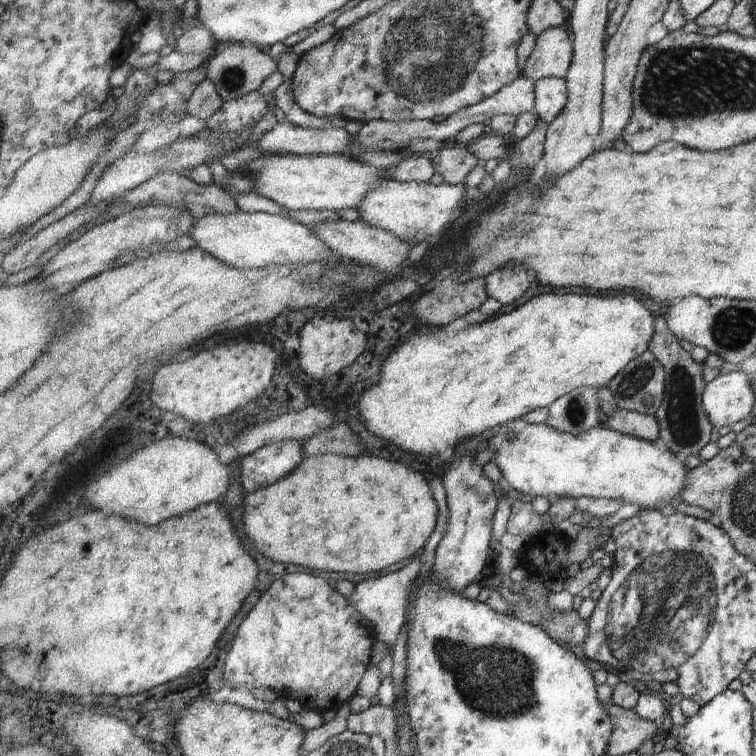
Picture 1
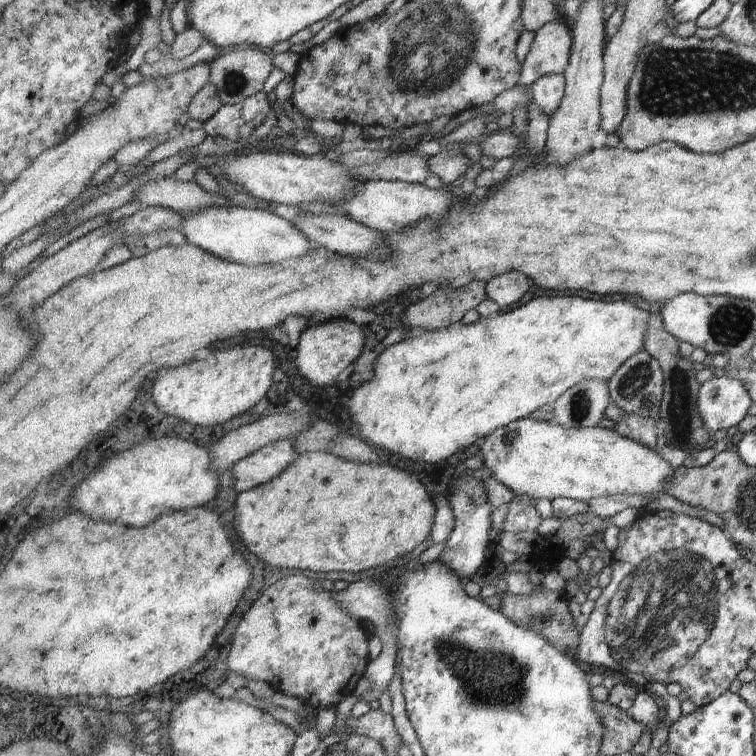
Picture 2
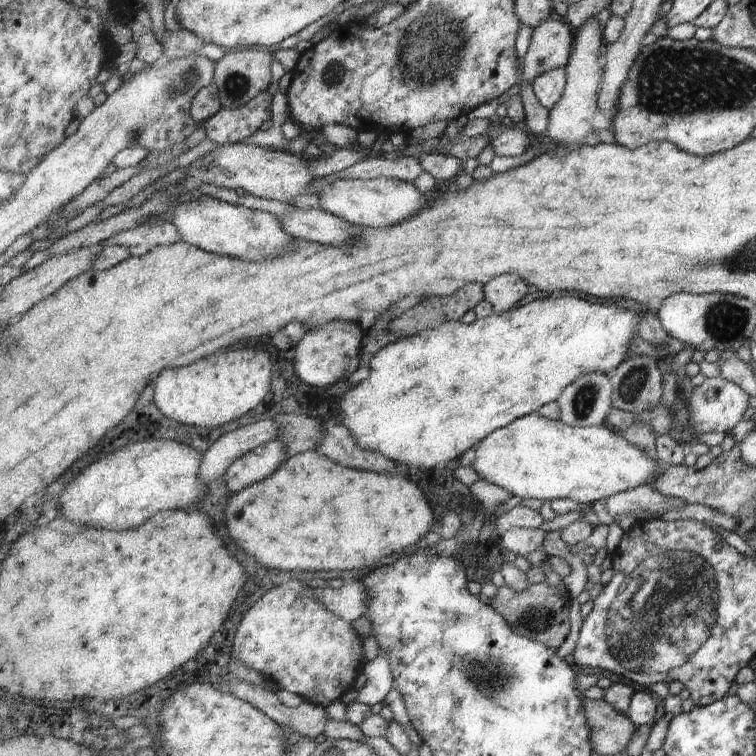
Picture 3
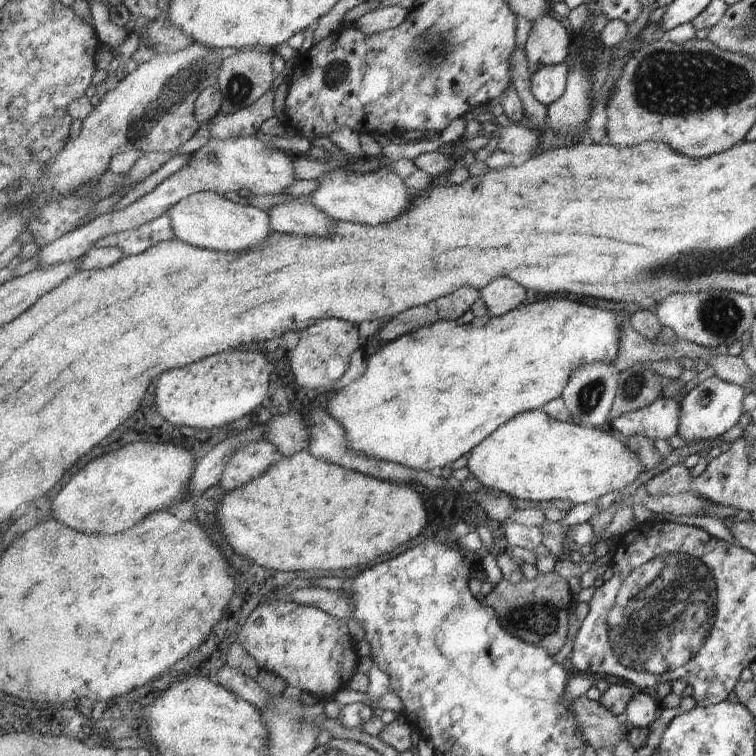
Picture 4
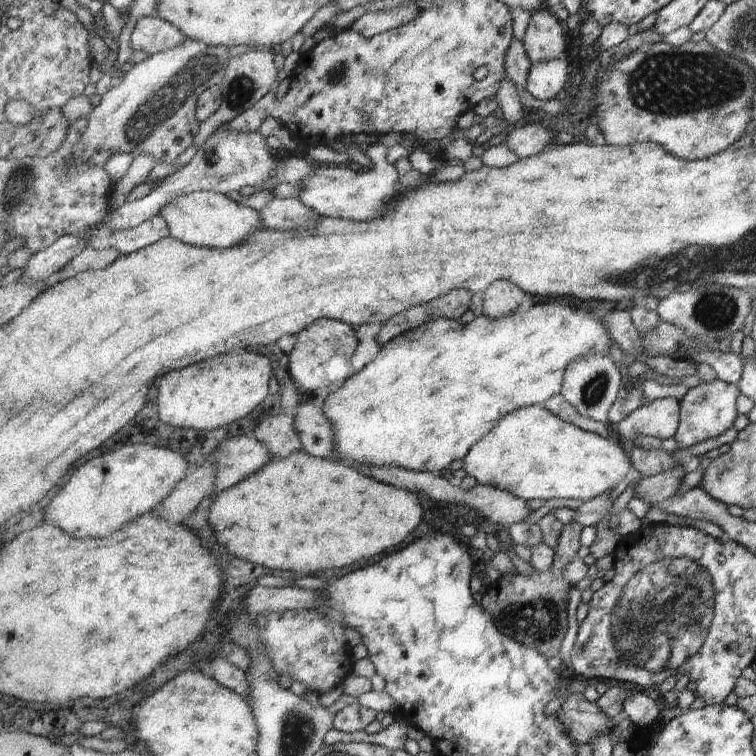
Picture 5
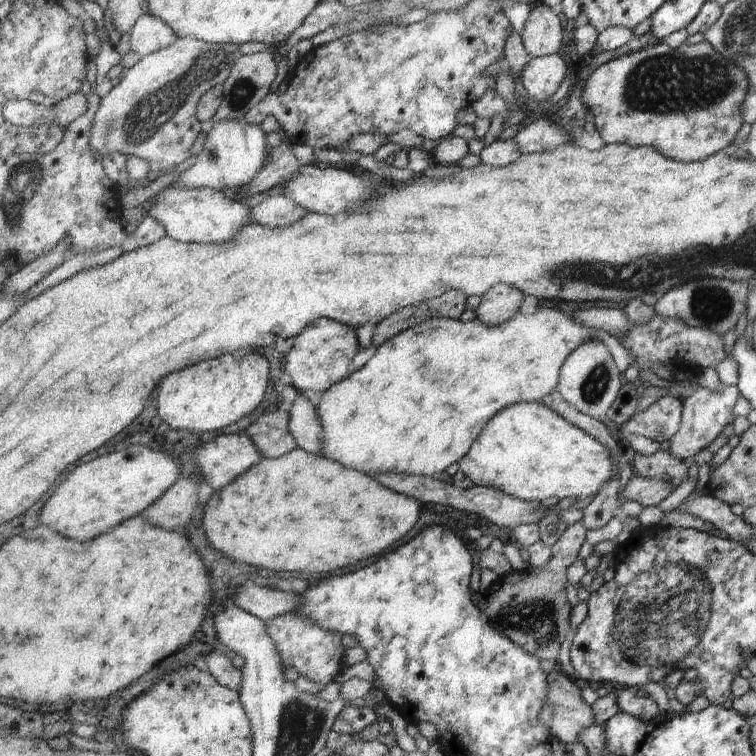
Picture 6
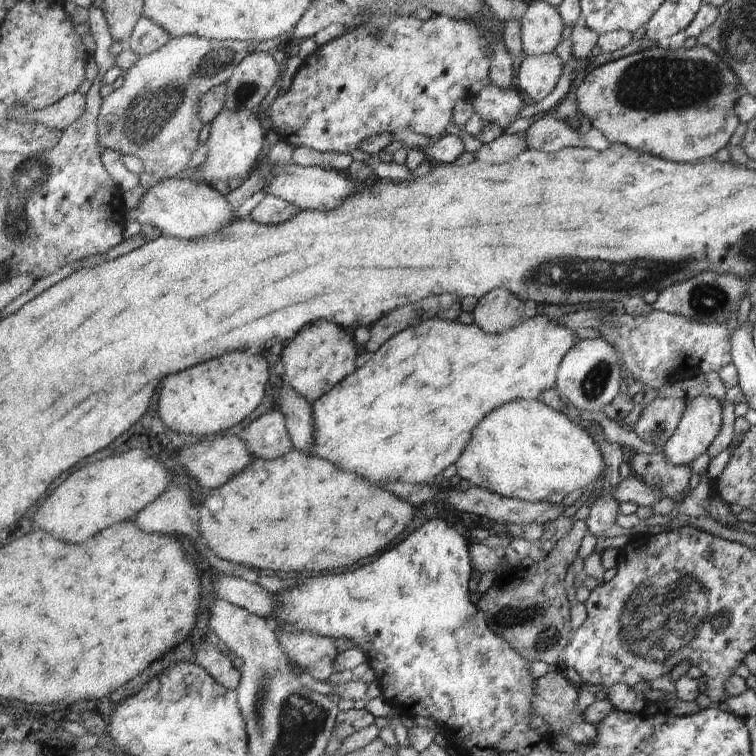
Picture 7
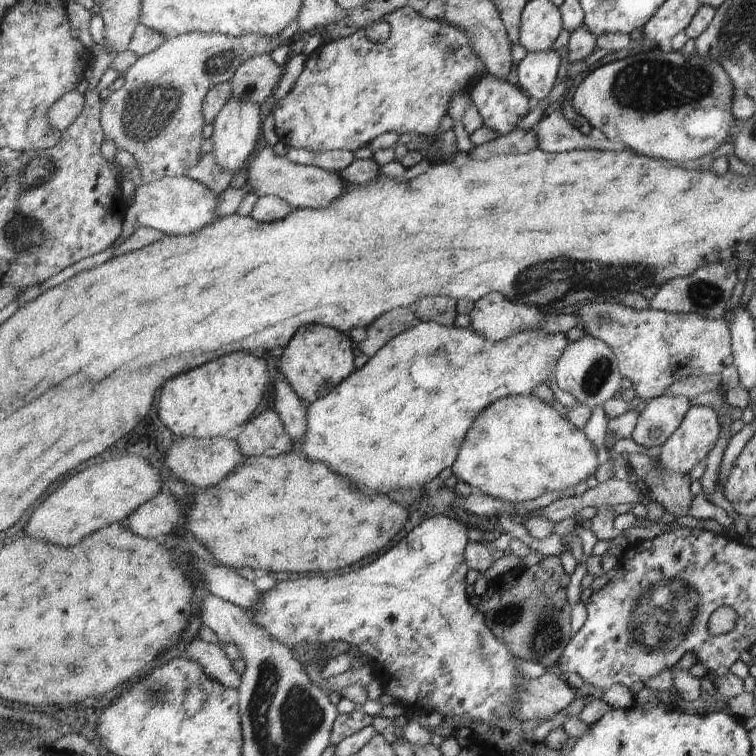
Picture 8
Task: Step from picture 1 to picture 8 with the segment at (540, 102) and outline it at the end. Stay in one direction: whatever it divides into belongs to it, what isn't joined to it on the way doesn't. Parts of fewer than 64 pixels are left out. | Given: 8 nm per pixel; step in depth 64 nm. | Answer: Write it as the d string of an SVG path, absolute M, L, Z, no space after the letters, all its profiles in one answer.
M555 50L528 51L516 68L516 83L534 102L551 96L561 68L561 54Z

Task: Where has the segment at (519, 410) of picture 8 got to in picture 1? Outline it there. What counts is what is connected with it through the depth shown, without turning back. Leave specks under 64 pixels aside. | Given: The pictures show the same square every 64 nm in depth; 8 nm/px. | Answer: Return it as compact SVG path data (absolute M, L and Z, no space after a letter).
M517 419L501 425L498 434L489 440L486 449L495 450L492 462L500 469L504 483L509 489L521 492L525 498L541 497L581 497L623 499L643 509L670 498L677 499L678 492L686 485L686 470L683 458L672 456L665 447L655 447L653 443L620 433L604 424L579 434L569 434L555 427L542 424L529 424L527 420Z

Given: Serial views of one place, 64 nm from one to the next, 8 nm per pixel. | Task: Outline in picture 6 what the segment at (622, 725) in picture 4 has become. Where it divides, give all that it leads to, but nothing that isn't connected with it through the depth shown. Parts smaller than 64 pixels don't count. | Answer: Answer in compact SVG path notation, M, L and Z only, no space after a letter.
M559 668L547 676L545 705L552 708L552 733L563 742L580 742L580 732L596 723L592 705L583 702L581 684L571 681Z

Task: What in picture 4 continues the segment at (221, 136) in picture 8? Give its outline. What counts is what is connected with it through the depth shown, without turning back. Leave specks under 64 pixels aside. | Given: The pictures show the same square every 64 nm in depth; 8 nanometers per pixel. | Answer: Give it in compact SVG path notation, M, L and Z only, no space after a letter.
M256 135L213 139L191 156L191 160L181 170L163 180L149 194L137 199L124 209L117 209L95 217L84 227L64 234L58 241L44 246L36 255L38 265L35 269L52 267L61 263L77 261L100 238L139 228L149 221L167 214L167 211L184 198L201 191L218 192L220 195L237 193L243 188L252 194L281 194L287 186L298 180L294 173L294 159L285 156L283 151L259 140Z

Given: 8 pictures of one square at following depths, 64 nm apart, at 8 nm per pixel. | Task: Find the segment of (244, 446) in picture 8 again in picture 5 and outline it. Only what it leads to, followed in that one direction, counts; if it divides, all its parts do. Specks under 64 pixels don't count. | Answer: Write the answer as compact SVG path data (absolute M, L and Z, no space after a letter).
M292 413L269 415L253 429L251 436L262 442L273 457L288 457L303 449Z

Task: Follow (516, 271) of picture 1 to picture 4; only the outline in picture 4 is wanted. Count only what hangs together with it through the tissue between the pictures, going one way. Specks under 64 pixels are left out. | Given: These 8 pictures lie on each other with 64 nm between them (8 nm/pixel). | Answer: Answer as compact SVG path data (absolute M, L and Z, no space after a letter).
M495 280L480 292L480 297L488 306L488 314L500 317L521 307L527 298L525 294L527 290L513 280Z

